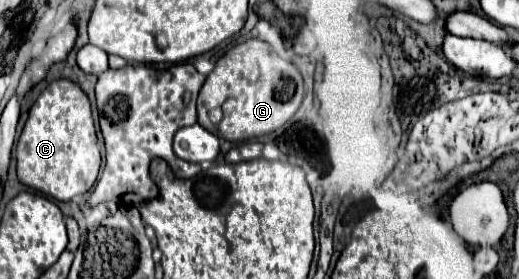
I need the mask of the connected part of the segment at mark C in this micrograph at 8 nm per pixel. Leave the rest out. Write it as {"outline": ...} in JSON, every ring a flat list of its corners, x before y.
{"outline":[[54,80,30,108,30,116,18,140,18,178,22,184,60,202,86,194,100,172,100,150,84,90,72,80]]}

